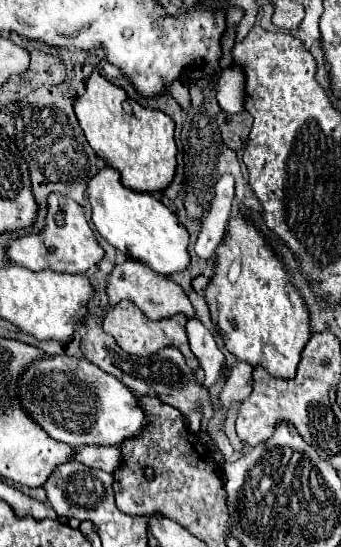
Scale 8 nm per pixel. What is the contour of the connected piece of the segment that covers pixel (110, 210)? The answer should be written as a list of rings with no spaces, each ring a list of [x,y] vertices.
[[[105,167],[103,171],[99,171],[93,177],[89,181],[87,193],[89,193],[89,203],[93,207],[93,223],[95,223],[97,231],[101,233],[101,237],[105,237],[115,249],[123,251],[131,259],[137,259],[137,261],[149,265],[155,273],[165,275],[165,277],[173,275],[173,273],[179,273],[179,271],[185,271],[191,265],[191,255],[187,251],[187,247],[189,247],[189,233],[187,233],[185,225],[181,225],[177,215],[169,207],[165,207],[155,195],[151,195],[151,193],[137,193],[137,191],[127,189],[121,183],[119,171],[113,169],[113,167]]]

